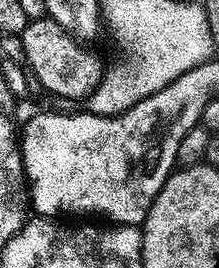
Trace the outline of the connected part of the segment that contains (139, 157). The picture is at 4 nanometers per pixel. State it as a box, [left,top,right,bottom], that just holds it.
[20,76,184,226]

